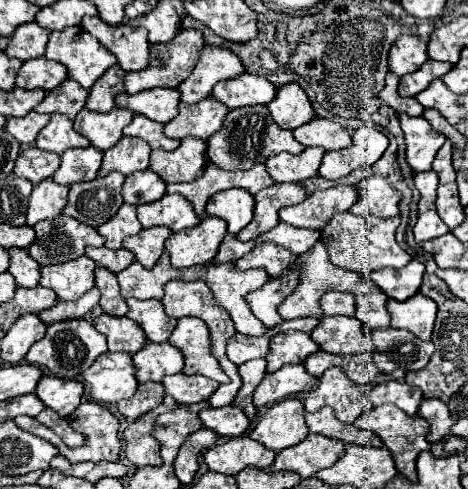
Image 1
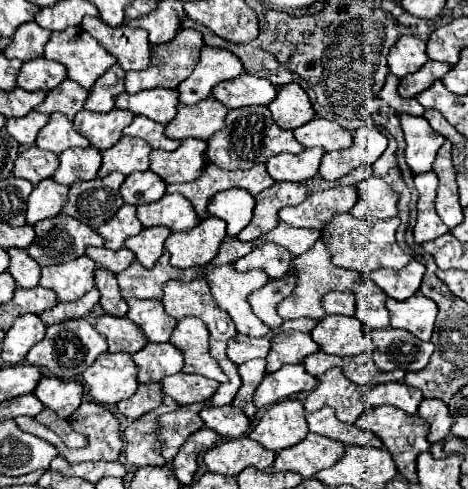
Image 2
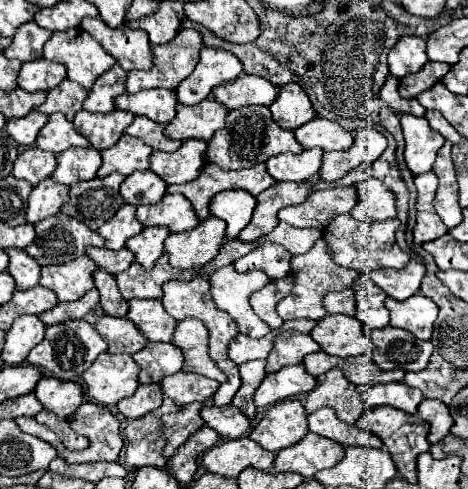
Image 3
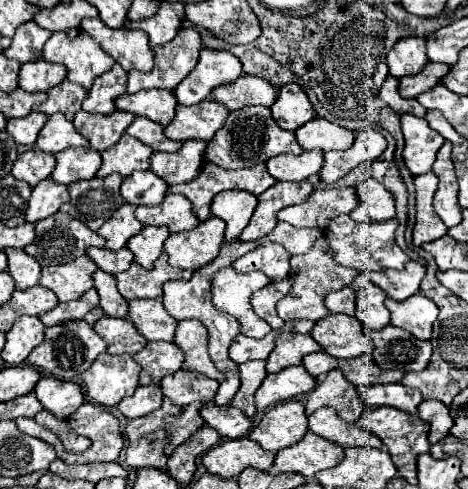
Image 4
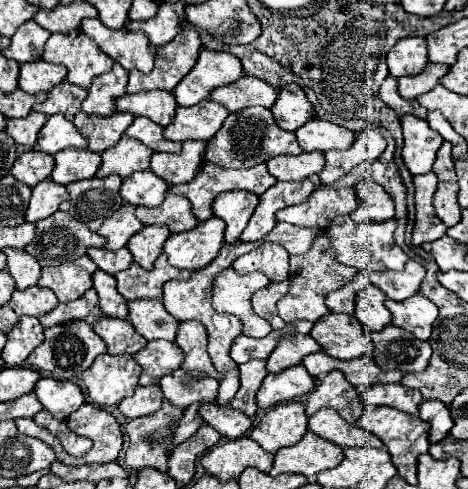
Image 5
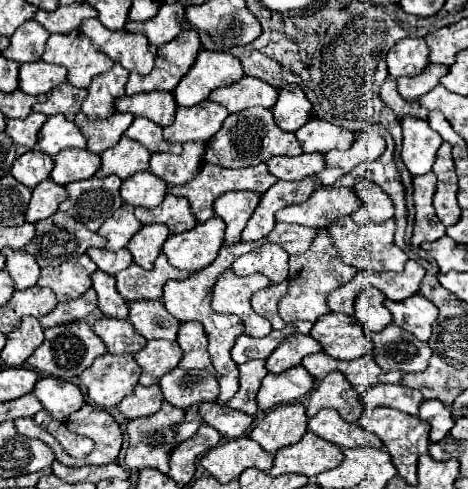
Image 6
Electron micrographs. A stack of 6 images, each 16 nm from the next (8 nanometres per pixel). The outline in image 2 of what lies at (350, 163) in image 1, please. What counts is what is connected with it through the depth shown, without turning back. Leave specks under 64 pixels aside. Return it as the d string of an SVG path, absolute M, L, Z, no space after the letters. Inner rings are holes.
M366 124L354 132L354 142L346 150L326 152L320 166L324 180L338 180L358 166L374 164L386 150L388 138L376 130L374 124Z

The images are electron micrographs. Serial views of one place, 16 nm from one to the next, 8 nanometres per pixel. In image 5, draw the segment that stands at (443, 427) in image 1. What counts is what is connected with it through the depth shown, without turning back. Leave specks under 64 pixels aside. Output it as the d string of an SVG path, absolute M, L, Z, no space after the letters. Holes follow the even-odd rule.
M424 400L420 404L420 408L418 408L418 416L430 424L428 440L432 444L440 442L452 428L450 410L442 402L438 402L438 400Z

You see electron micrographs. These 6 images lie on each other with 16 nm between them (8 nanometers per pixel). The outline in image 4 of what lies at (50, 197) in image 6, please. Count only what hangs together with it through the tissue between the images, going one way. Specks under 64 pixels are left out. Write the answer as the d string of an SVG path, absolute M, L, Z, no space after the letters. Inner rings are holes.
M52 178L42 180L30 194L28 210L26 210L26 222L36 224L38 220L44 220L58 212L58 208L68 200L68 188L62 184L56 184Z

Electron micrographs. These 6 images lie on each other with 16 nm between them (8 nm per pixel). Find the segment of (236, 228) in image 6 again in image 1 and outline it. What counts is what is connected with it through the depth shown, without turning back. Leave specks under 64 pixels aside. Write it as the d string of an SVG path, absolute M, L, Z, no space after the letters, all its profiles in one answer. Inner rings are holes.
M237 188L216 192L206 204L206 214L224 218L228 222L228 232L232 236L236 236L236 232L240 232L252 220L252 212L254 196Z

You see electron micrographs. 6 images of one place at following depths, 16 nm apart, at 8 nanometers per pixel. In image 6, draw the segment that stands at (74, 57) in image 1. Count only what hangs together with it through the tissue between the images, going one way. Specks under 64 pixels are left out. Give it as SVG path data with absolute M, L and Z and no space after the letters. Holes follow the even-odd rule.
M80 30L52 34L44 46L42 60L66 66L68 82L78 88L88 88L94 76L108 72L114 64Z

